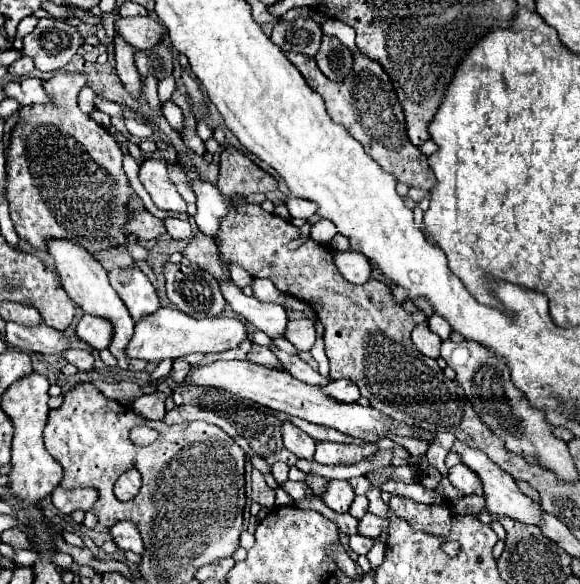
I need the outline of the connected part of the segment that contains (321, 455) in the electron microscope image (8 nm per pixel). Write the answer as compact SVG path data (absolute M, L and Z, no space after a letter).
M319 442L313 460L319 464L355 464L361 458L373 454L375 450L377 450L375 444L345 446L337 442Z

